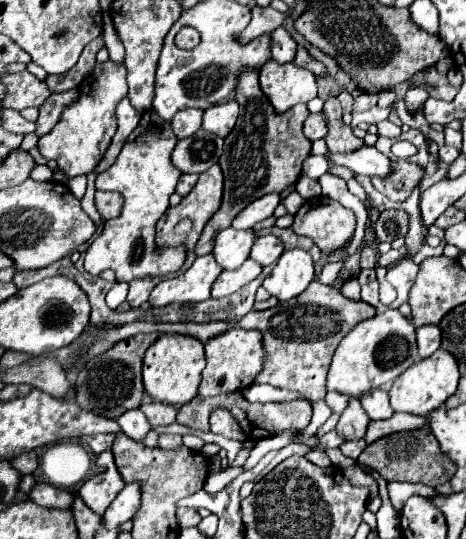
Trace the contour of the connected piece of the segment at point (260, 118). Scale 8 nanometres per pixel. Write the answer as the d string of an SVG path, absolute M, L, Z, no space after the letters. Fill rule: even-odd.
M256 70L242 72L236 86L236 100L240 104L238 124L226 136L224 154L220 156L220 168L224 174L222 208L218 208L218 212L208 220L198 240L196 244L198 256L212 252L214 234L218 234L220 230L232 224L234 216L238 216L238 212L242 212L242 208L246 208L246 204L254 200L254 192L256 198L260 198L270 192L282 192L288 184L294 184L300 176L302 162L310 154L310 140L306 140L302 134L302 124L310 114L306 104L298 104L284 114L276 114L272 104L266 100L266 96L260 90Z

